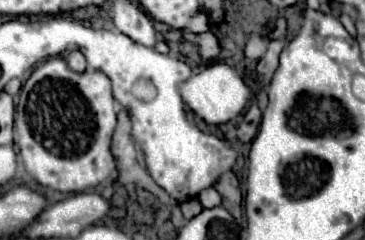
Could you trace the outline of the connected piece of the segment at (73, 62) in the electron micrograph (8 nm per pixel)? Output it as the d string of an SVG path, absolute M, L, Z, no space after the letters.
M72 50L68 56L66 56L66 62L68 62L68 66L74 70L74 72L82 72L82 70L86 70L86 58L84 58L84 54L80 52L80 50Z

